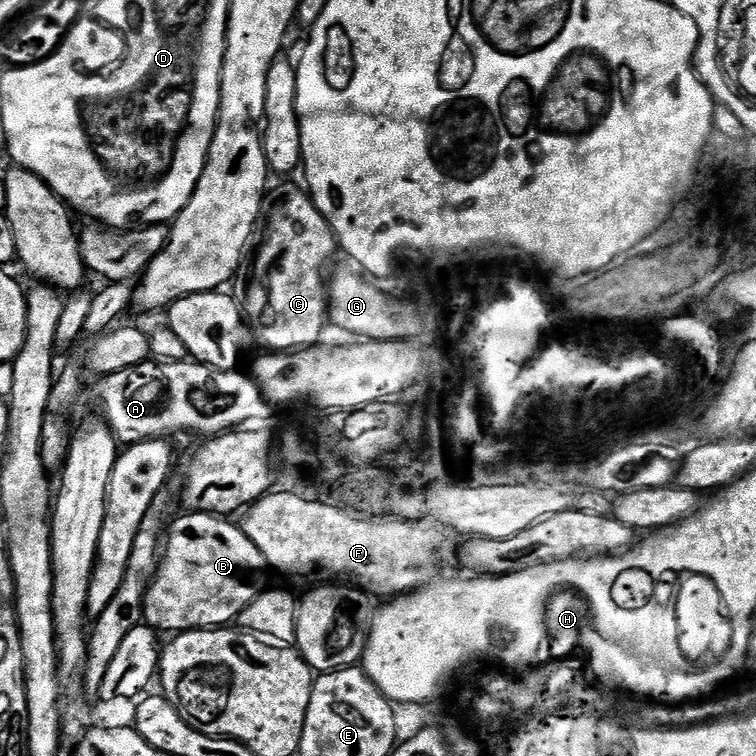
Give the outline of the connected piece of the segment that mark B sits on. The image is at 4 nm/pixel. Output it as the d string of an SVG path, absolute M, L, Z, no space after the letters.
M188 512L183 515L180 517L177 515L168 525L166 539L162 545L160 567L156 569L156 576L153 578L151 586L148 587L148 593L144 599L143 623L150 628L155 628L157 633L160 634L165 634L164 632L168 632L167 634L193 632L196 628L223 628L239 621L242 610L246 610L246 606L250 606L250 602L254 602L254 598L260 595L265 587L264 572L267 573L269 571L269 566L262 554L262 550L258 550L258 546L254 546L254 542L250 542L250 538L246 538L244 529L239 523L231 524L233 522L231 519L213 516L211 512Z

